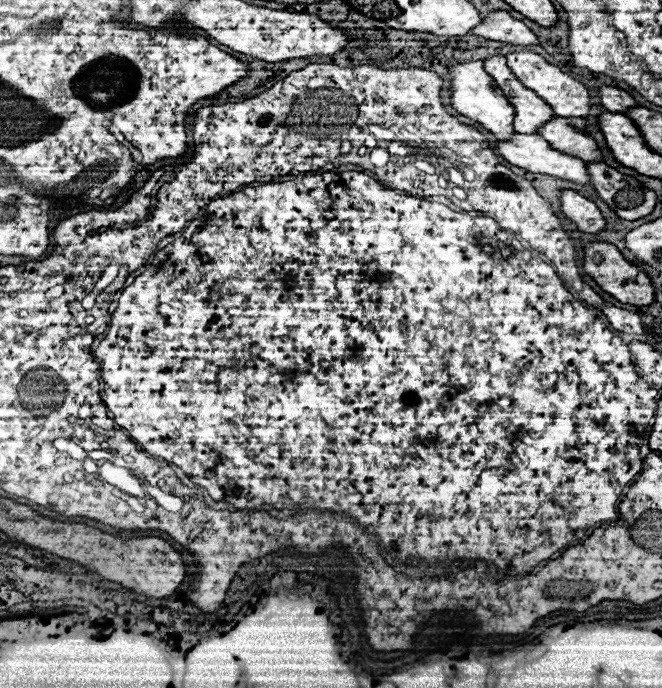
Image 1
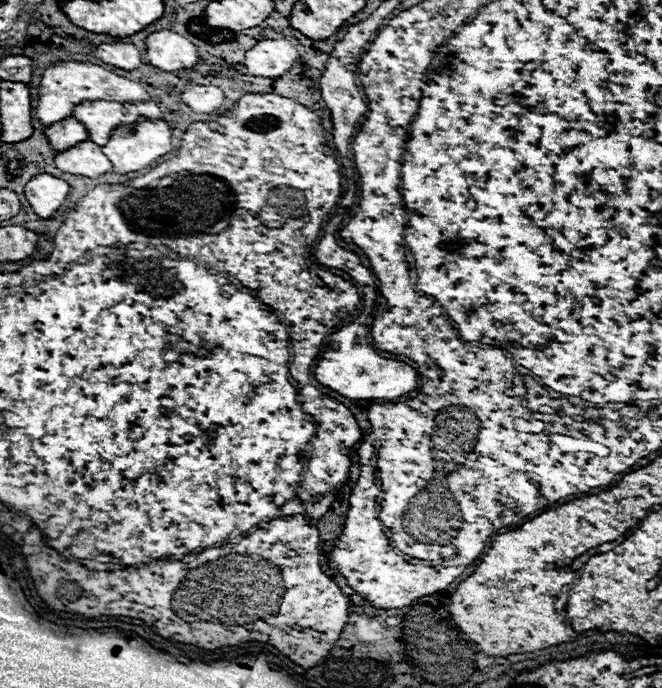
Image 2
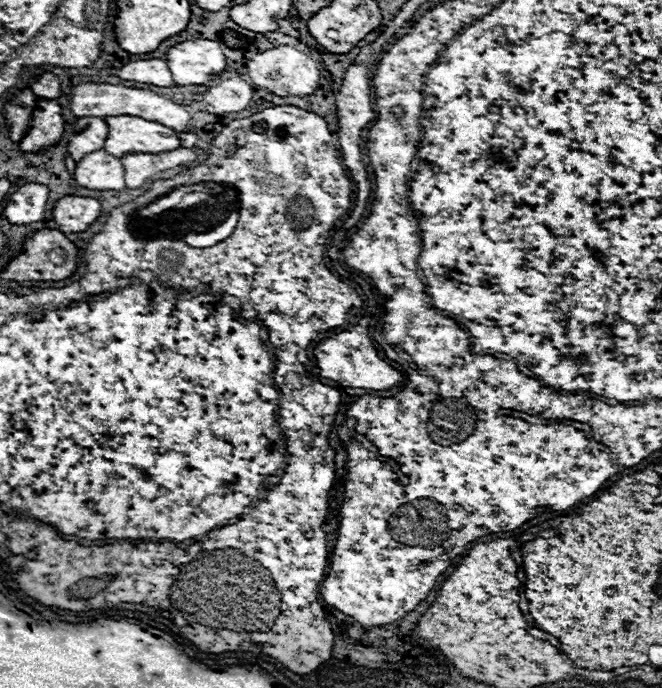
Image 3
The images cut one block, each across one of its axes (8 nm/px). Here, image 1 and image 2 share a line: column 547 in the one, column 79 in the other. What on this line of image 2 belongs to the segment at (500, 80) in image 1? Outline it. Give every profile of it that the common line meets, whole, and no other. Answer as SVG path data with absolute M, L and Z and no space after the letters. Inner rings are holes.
M86 100L72 108L72 118L84 124L88 138L98 146L104 146L110 132L118 124L132 124L138 116L148 116L152 120L162 118L160 108L148 102L106 102L106 100ZM112 106L112 108L110 108ZM120 106L120 108L114 108Z

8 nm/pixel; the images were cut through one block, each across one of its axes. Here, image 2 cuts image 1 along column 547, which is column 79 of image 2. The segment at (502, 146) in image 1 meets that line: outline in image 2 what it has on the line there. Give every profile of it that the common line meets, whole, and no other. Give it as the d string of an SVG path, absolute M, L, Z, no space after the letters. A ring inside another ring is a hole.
M82 140L76 146L58 152L54 156L54 162L62 172L88 176L88 178L96 178L100 174L112 172L112 164L102 154L100 146L94 144L92 140Z

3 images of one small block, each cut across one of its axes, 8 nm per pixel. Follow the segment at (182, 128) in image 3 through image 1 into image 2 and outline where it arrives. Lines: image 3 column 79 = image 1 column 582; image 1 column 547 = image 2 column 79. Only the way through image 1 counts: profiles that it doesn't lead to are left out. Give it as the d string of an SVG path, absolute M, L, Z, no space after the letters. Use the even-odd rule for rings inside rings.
M56 62L56 64L50 64L42 72L40 88L38 88L36 116L44 124L52 124L52 122L68 118L72 106L82 102L82 100L138 102L138 100L150 100L150 96L140 84L136 84L124 76L118 76L112 70L106 70L98 64L90 64L90 62Z

